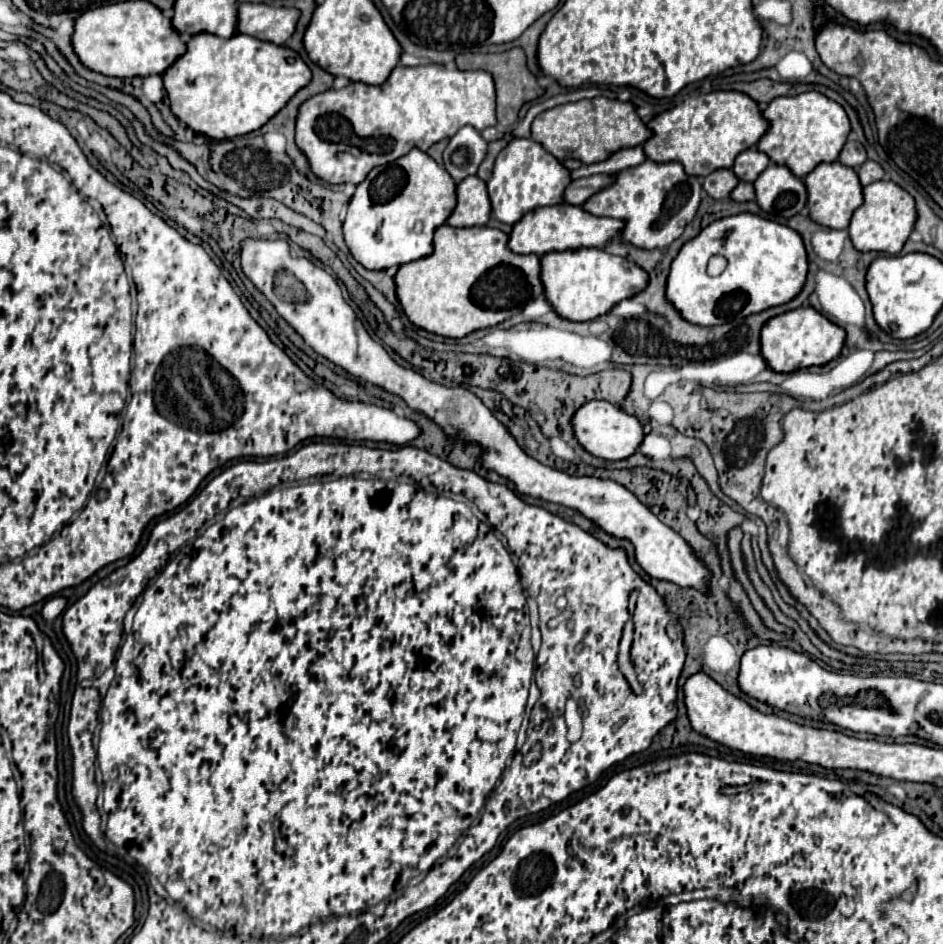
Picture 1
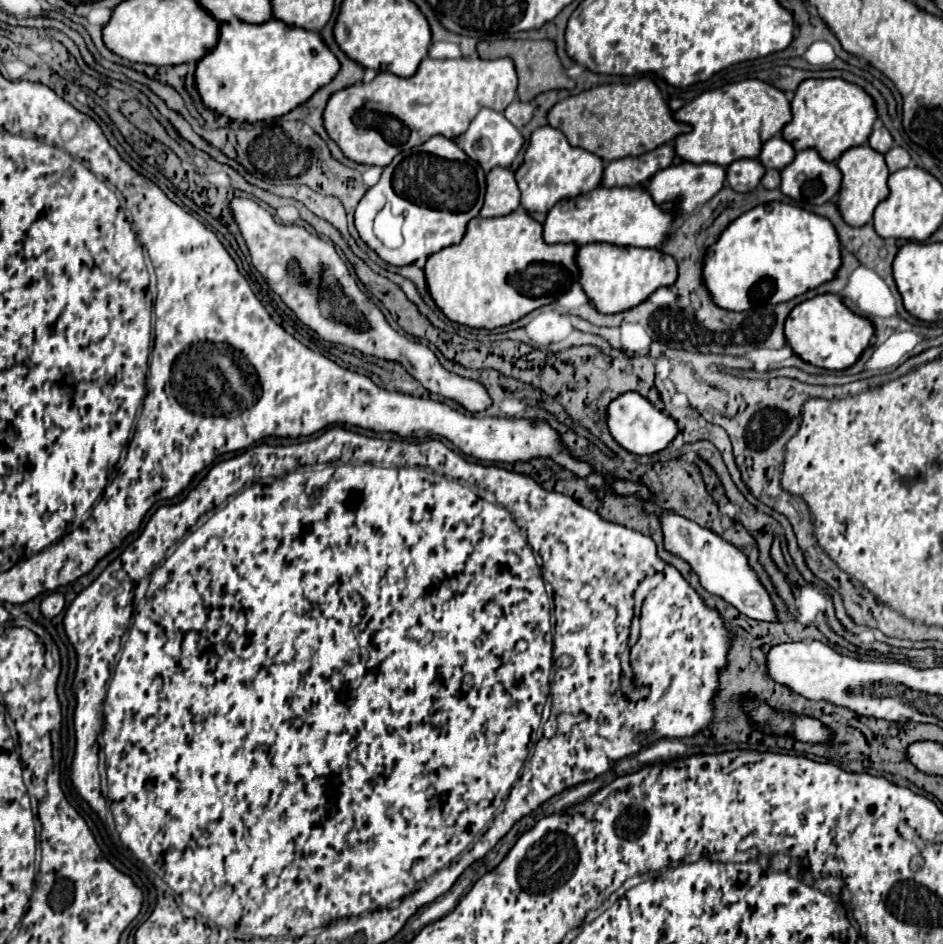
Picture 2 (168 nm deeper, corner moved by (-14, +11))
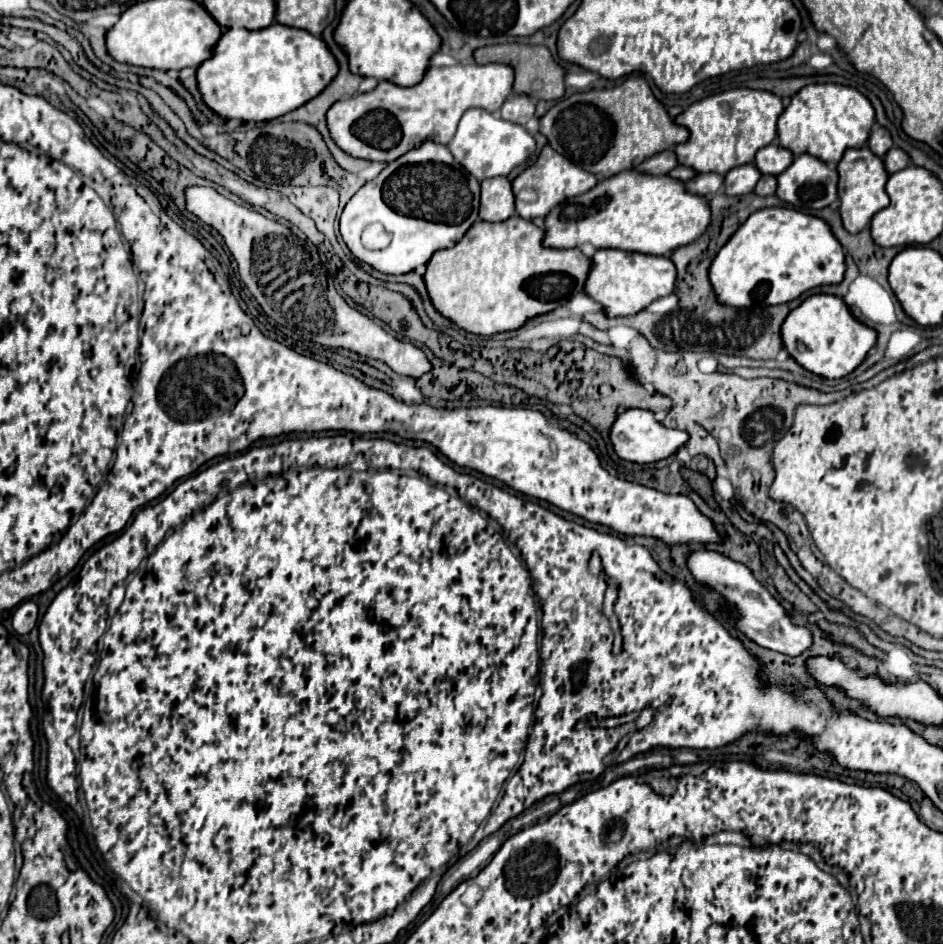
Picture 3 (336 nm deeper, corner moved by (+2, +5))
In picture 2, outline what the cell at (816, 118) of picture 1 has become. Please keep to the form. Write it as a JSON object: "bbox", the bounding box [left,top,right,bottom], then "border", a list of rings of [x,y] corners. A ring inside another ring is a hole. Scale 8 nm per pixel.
{"bbox":[782,79,878,161],"border":[[[806,79],[792,99],[792,121],[782,137],[796,149],[816,149],[824,161],[838,161],[844,151],[864,145],[878,119],[874,99],[858,85],[844,79]]]}

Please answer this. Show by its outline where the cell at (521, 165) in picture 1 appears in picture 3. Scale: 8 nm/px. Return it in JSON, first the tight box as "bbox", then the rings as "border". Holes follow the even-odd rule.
{"bbox":[512,145,598,219],"border":[[[544,145],[540,155],[536,157],[536,161],[532,165],[528,165],[514,181],[512,181],[512,191],[514,195],[522,189],[534,189],[538,199],[532,201],[532,203],[526,203],[526,201],[516,201],[516,213],[522,217],[522,219],[534,219],[534,217],[544,217],[552,207],[556,207],[556,203],[562,203],[564,199],[570,199],[570,197],[576,197],[576,195],[582,195],[584,191],[590,191],[594,185],[598,183],[598,179],[576,167],[574,163],[570,163],[568,159],[564,159],[564,155],[556,153],[550,145]]]}

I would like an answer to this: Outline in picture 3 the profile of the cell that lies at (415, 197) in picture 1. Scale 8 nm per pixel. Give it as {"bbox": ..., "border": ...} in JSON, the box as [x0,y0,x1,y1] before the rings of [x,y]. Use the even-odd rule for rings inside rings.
{"bbox":[340,141,480,275],"border":[[[424,141],[420,147],[390,161],[374,181],[366,183],[356,191],[356,195],[346,203],[340,215],[340,235],[348,245],[348,249],[352,251],[352,255],[362,263],[374,267],[376,271],[390,273],[390,275],[408,273],[418,265],[426,265],[434,251],[454,247],[462,239],[468,227],[478,219],[478,195],[480,195],[478,179],[474,179],[462,165],[454,161],[448,147],[438,145],[434,141]],[[374,221],[380,221],[384,227],[392,225],[392,233],[394,233],[394,245],[390,245],[392,251],[366,251],[362,247],[360,233],[368,223]]]}

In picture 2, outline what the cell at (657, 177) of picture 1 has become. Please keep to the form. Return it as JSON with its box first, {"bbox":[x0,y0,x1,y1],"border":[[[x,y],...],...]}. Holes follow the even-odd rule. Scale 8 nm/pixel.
{"bbox":[648,163,726,213],"border":[[[682,163],[682,165],[672,165],[672,167],[656,173],[648,183],[648,191],[656,203],[680,201],[680,213],[692,213],[700,203],[706,203],[708,199],[712,199],[722,189],[724,179],[726,179],[726,171],[720,165]]]}

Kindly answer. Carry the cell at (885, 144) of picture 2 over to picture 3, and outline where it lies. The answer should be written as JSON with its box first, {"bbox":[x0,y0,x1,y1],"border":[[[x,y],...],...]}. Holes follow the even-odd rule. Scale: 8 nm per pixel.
{"bbox":[868,123,892,157],"border":[[[874,123],[872,131],[870,131],[870,137],[868,137],[868,149],[870,149],[874,155],[882,157],[882,155],[886,155],[886,151],[888,151],[890,147],[892,147],[892,137],[890,137],[890,133],[888,133],[884,127],[880,127],[878,123]]]}

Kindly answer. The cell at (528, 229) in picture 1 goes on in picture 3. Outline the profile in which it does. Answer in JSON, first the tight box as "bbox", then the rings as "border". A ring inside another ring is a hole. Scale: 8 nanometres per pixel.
{"bbox":[542,169,710,255],"border":[[[634,169],[622,171],[610,179],[602,179],[596,187],[556,205],[544,219],[542,245],[550,249],[570,249],[582,243],[592,243],[596,249],[622,249],[646,255],[670,255],[676,247],[692,243],[700,231],[710,223],[710,209],[704,197],[692,195],[684,189],[684,183],[670,179],[668,175],[644,175]]]}

